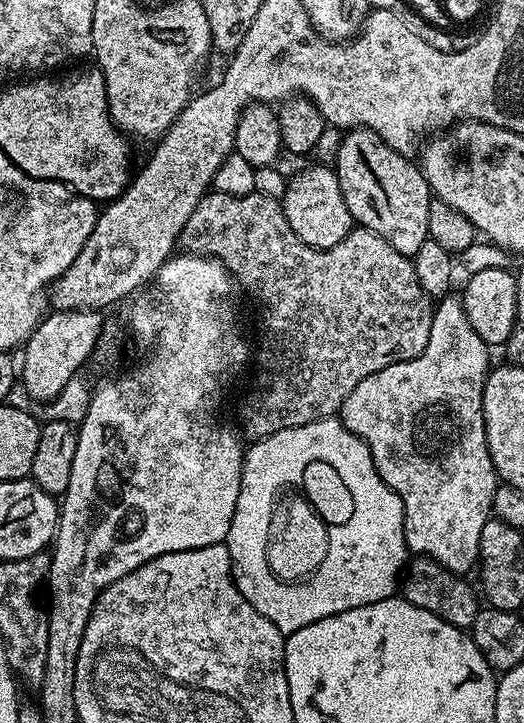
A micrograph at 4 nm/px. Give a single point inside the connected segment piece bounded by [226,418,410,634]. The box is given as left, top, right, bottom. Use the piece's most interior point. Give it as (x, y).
(365, 563)

